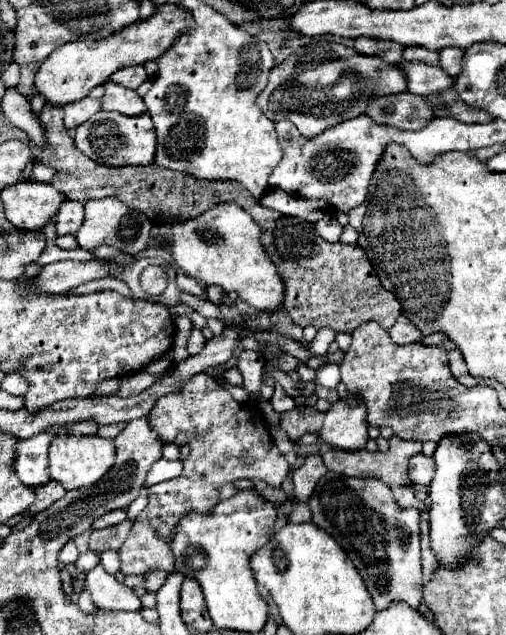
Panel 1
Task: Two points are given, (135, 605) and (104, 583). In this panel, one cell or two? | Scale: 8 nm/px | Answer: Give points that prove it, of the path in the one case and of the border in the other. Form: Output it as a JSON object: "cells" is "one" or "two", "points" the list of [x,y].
{"cells":"one","points":[[121,589]]}

